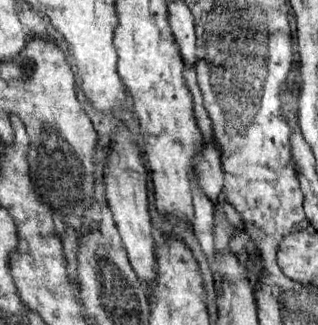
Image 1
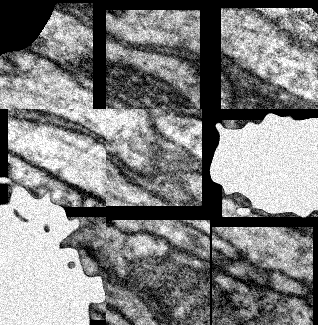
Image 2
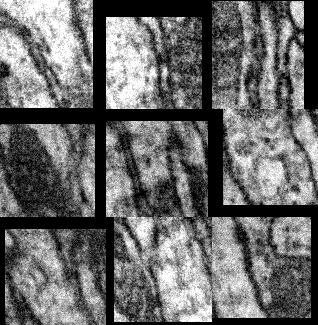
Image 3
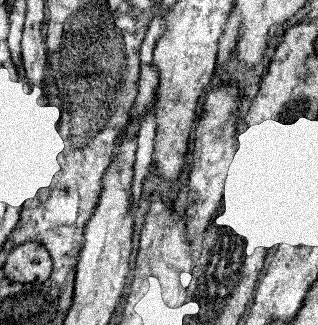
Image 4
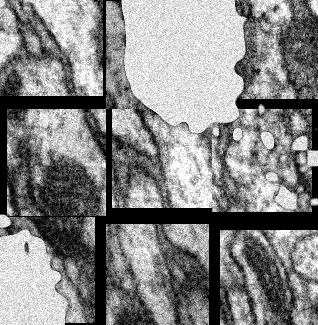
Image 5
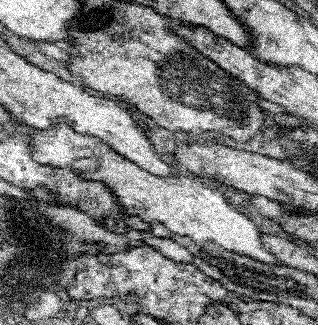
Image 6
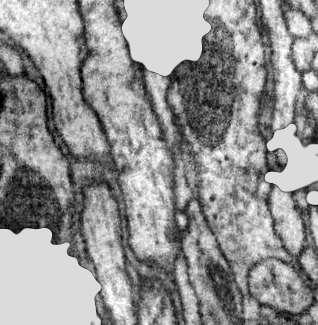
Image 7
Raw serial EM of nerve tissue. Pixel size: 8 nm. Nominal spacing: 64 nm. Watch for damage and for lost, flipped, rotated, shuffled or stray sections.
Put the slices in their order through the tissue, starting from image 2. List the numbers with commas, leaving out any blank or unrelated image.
2, 4, 3, 1, 7, 5, 6

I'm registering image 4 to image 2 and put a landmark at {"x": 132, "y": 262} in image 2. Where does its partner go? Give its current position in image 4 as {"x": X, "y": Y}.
{"x": 81, "y": 145}

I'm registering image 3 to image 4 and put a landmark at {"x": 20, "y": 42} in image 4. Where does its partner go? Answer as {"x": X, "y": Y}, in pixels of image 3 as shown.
{"x": 279, "y": 23}

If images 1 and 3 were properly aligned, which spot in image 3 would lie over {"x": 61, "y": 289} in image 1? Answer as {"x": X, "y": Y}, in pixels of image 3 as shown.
{"x": 70, "y": 304}

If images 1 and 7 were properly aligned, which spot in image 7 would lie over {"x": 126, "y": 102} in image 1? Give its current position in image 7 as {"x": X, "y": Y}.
{"x": 95, "y": 127}

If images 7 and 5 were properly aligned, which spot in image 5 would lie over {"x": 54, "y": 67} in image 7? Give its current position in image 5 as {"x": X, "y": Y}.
{"x": 68, "y": 32}

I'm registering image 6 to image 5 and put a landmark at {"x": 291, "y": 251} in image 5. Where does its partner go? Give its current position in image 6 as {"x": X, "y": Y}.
{"x": 213, "y": 295}

